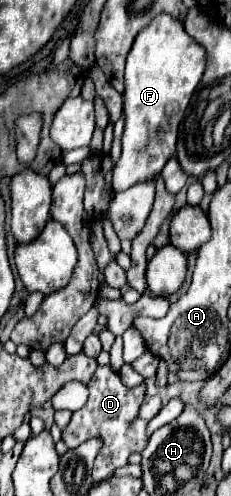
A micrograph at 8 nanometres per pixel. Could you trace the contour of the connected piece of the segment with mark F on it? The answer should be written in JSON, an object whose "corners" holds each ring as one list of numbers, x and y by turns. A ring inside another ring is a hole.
{"corners":[[156,16,148,28,140,30,136,36,132,50,126,58,126,90,124,90,124,136,122,136,122,154,112,172,112,188,114,192,128,190,130,186,154,180,164,164,176,154,176,138,178,138,178,124,184,116,184,108,190,102,192,92,196,90,202,74,206,68,206,52,200,44,196,44,184,30,182,22,174,20,172,16]]}

